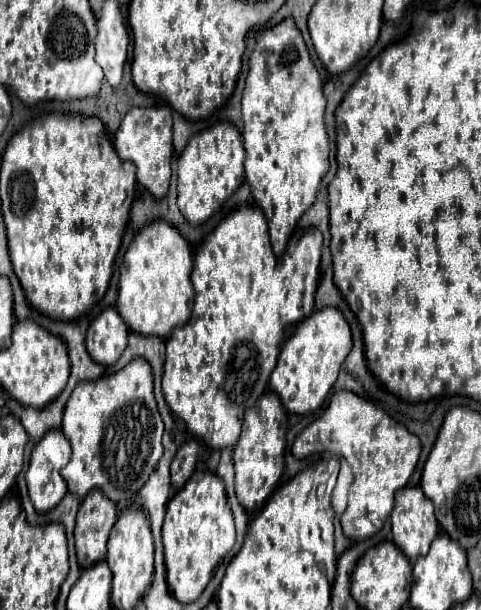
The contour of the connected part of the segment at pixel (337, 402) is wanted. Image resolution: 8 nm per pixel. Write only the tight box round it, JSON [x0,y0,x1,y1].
[292,391,420,541]

